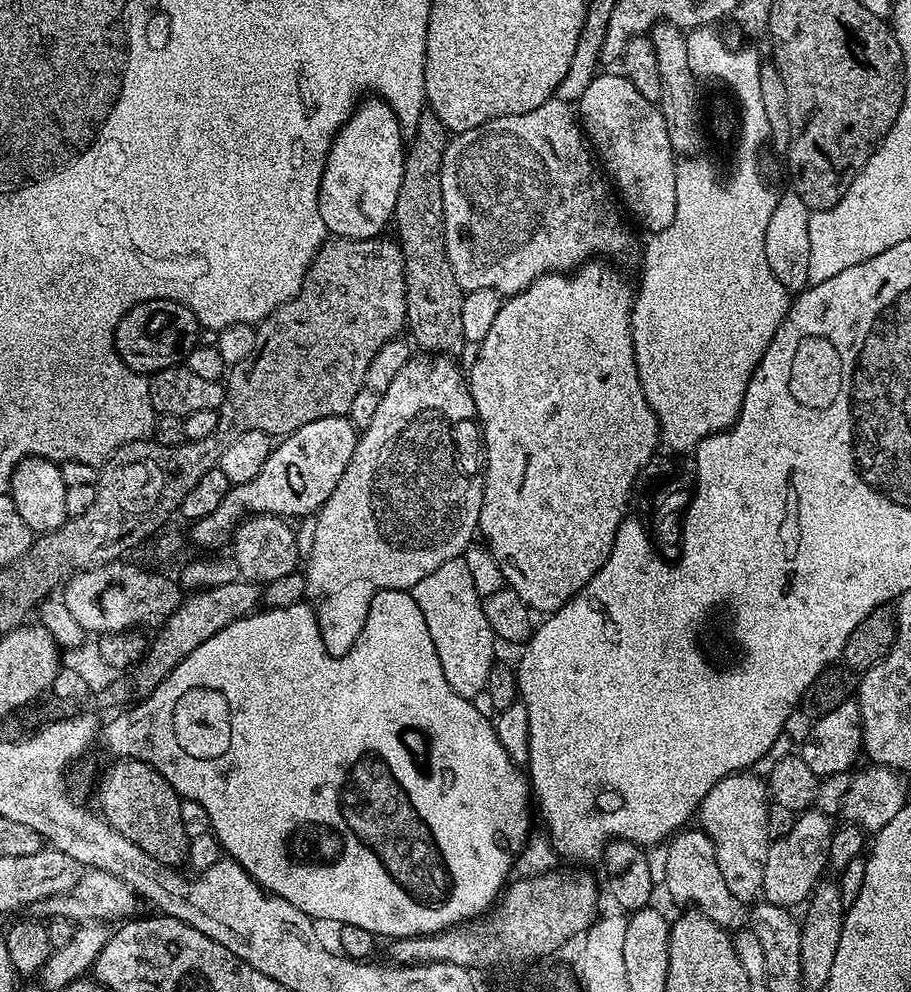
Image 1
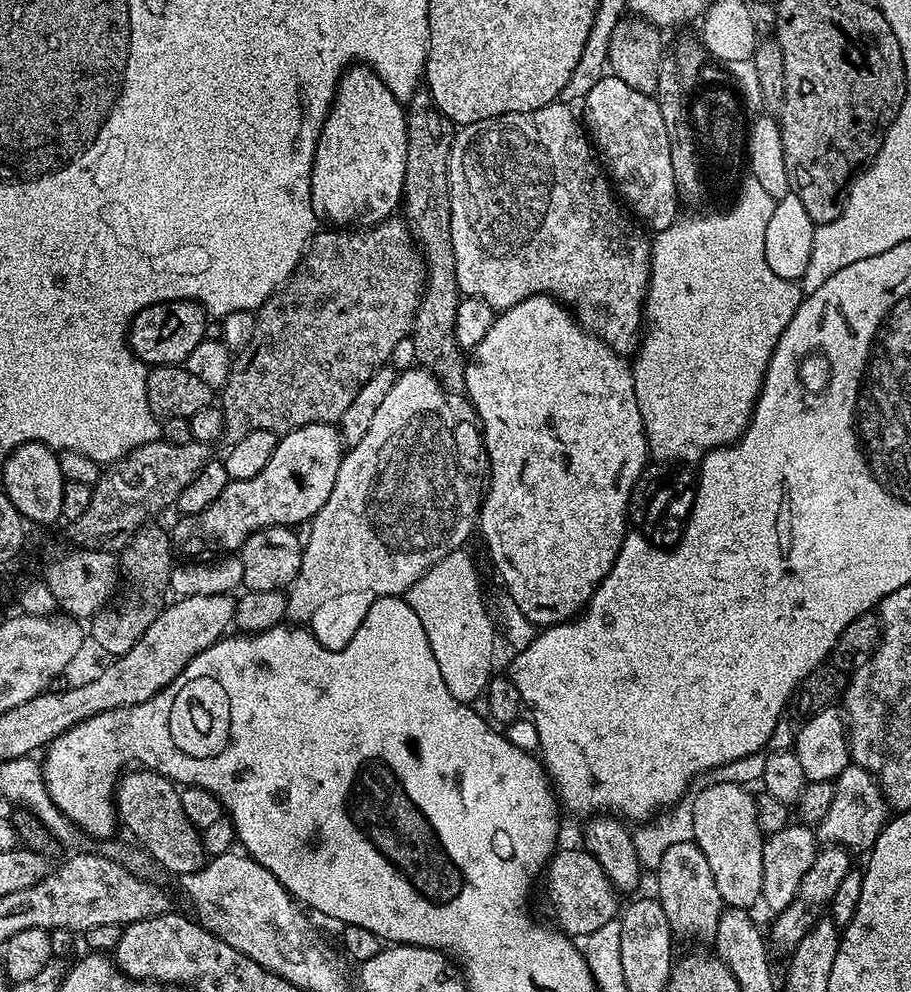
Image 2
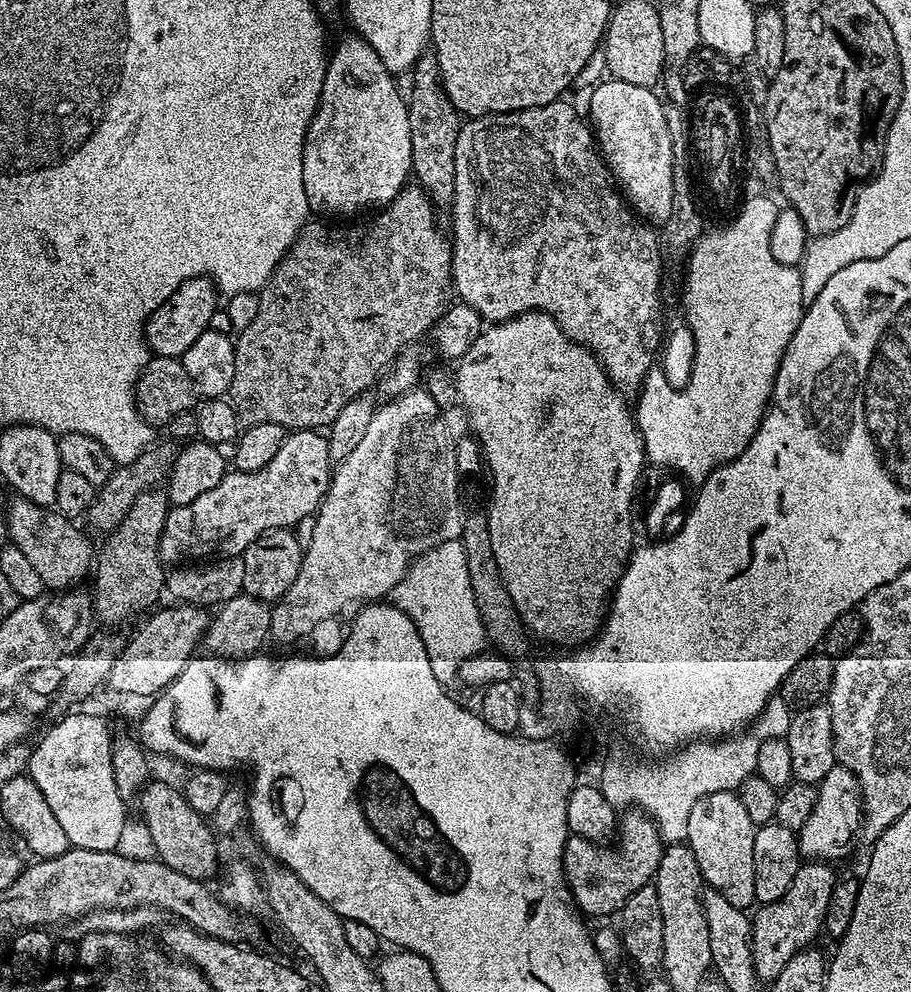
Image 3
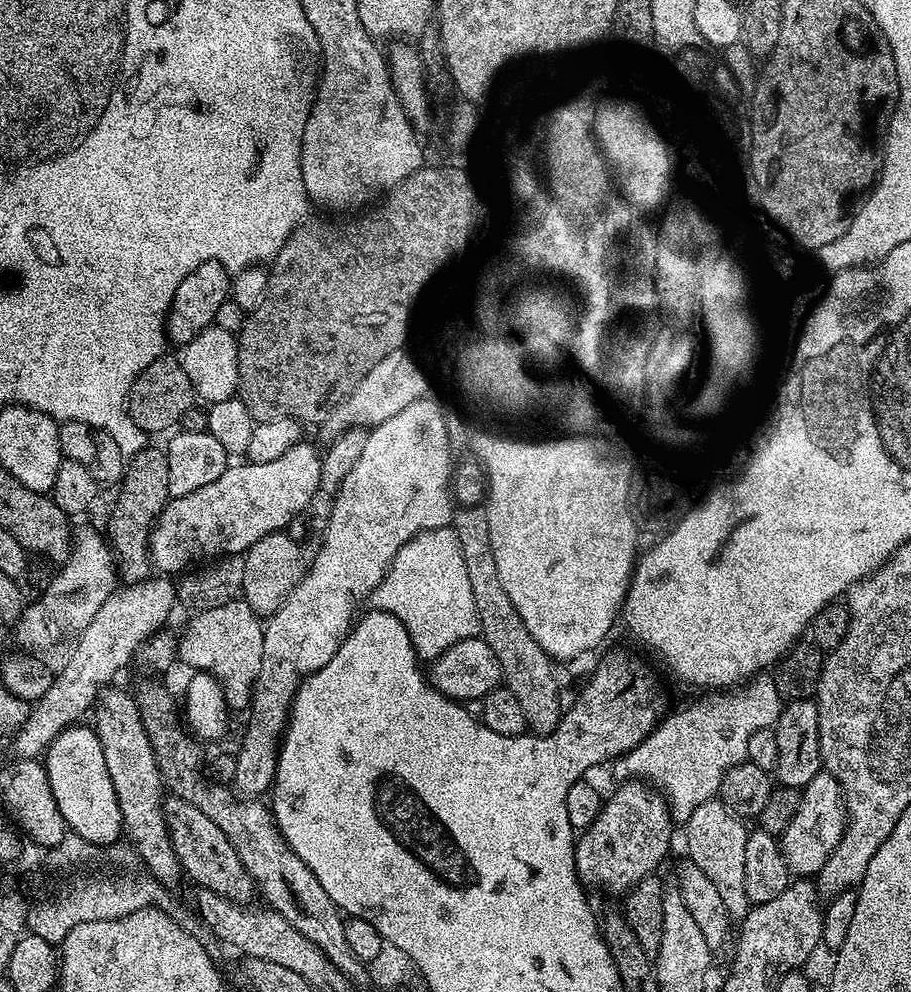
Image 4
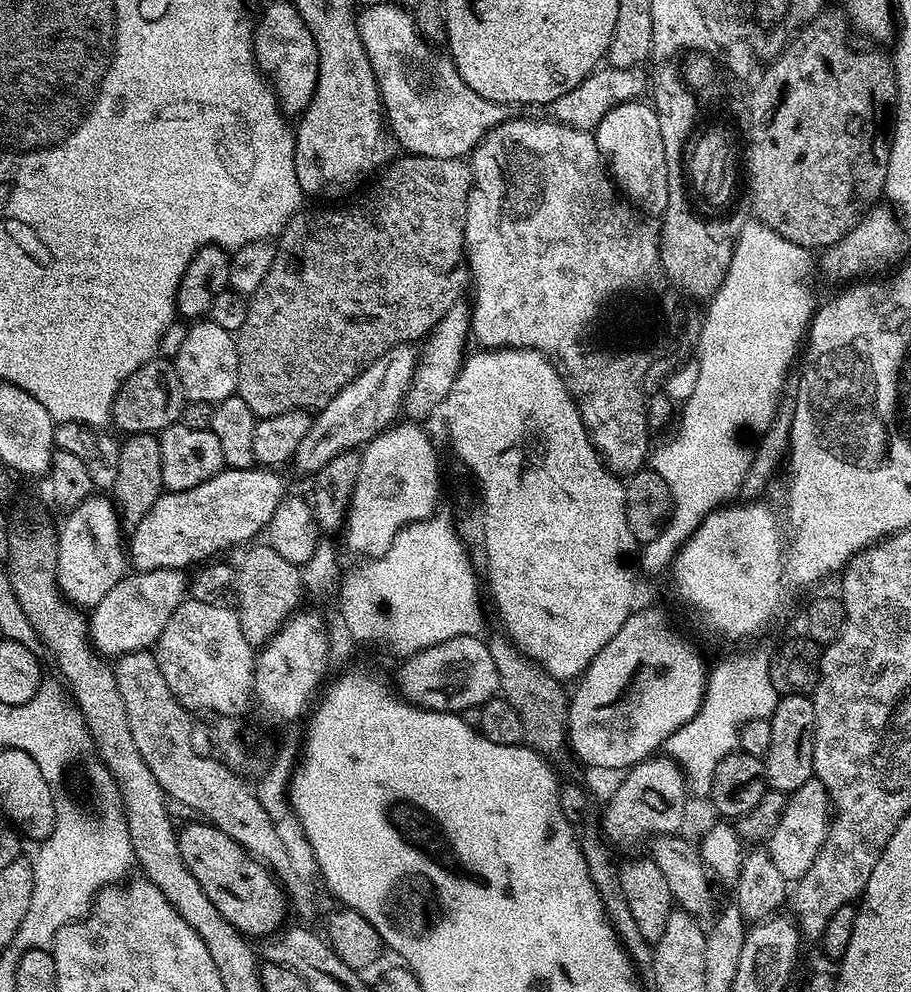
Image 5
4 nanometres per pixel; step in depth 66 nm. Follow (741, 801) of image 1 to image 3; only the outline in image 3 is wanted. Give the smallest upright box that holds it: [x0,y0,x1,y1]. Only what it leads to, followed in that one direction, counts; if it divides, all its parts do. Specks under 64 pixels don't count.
[687,791,757,911]

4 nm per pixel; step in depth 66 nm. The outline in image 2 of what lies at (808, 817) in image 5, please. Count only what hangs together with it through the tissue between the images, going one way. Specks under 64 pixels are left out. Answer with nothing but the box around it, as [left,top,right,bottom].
[818,762,890,854]

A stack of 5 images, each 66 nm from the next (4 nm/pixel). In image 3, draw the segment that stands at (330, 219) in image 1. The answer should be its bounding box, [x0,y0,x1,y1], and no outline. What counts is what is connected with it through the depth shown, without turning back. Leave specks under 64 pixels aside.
[302,34,412,218]

